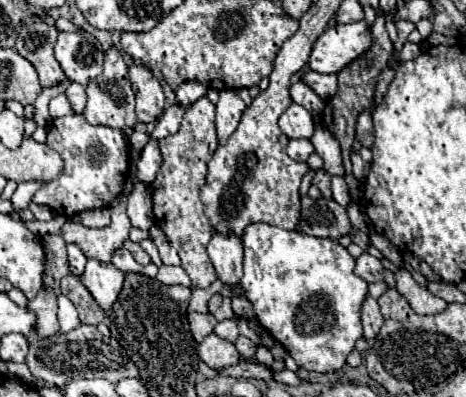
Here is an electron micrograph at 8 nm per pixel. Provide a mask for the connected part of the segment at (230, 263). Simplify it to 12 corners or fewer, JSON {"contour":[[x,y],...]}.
{"contour":[[214,232],[208,256],[224,284],[242,278],[242,240]]}

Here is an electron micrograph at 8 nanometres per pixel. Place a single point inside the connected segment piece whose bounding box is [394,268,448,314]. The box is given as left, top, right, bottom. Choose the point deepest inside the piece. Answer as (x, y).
(418, 297)

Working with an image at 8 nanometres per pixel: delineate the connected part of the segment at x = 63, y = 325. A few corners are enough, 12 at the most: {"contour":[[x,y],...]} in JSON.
{"contour":[[66,296],[58,300],[60,332],[80,326],[78,312]]}

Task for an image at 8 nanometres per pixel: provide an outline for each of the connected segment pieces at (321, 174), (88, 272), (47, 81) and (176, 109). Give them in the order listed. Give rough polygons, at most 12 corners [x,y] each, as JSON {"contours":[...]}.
{"contours":[[[324,168],[316,170],[312,184],[324,198],[332,198],[330,176]],[[90,258],[82,282],[104,310],[116,302],[128,272]],[[36,16],[18,32],[16,50],[42,86],[66,78],[52,50],[58,30]],[[170,104],[150,138],[162,140],[178,132],[186,104]]]}

